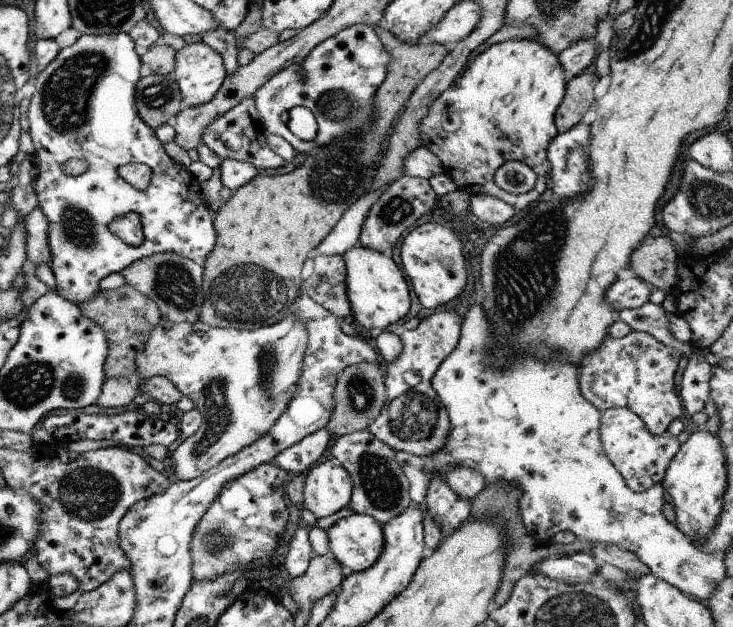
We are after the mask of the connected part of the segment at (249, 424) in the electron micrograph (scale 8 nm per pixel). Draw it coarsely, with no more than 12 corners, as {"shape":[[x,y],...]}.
{"shape":[[293,316],[251,330],[162,317],[137,374],[201,415],[190,481],[267,434],[306,348]]}

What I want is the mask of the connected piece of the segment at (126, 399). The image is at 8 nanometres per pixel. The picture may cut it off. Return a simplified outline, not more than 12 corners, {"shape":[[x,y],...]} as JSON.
{"shape":[[105,380],[95,405],[126,408],[140,399],[132,382]]}

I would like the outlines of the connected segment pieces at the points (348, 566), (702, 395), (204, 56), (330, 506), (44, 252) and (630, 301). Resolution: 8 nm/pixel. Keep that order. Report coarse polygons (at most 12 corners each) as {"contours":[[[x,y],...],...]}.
{"contours":[[[352,514],[328,526],[330,553],[347,572],[382,555],[383,526]],[[694,352],[680,382],[689,415],[705,410],[713,372],[702,352]],[[201,40],[177,51],[184,107],[210,103],[227,76]],[[312,466],[304,506],[320,521],[348,506],[350,474]],[[46,214],[25,217],[26,263],[22,274],[50,266]],[[630,268],[620,272],[606,300],[619,312],[639,308],[652,286]]]}

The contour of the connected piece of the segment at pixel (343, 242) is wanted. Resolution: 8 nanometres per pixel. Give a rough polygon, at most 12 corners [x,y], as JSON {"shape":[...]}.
{"shape":[[383,188],[362,196],[308,258],[336,256],[359,241]]}

